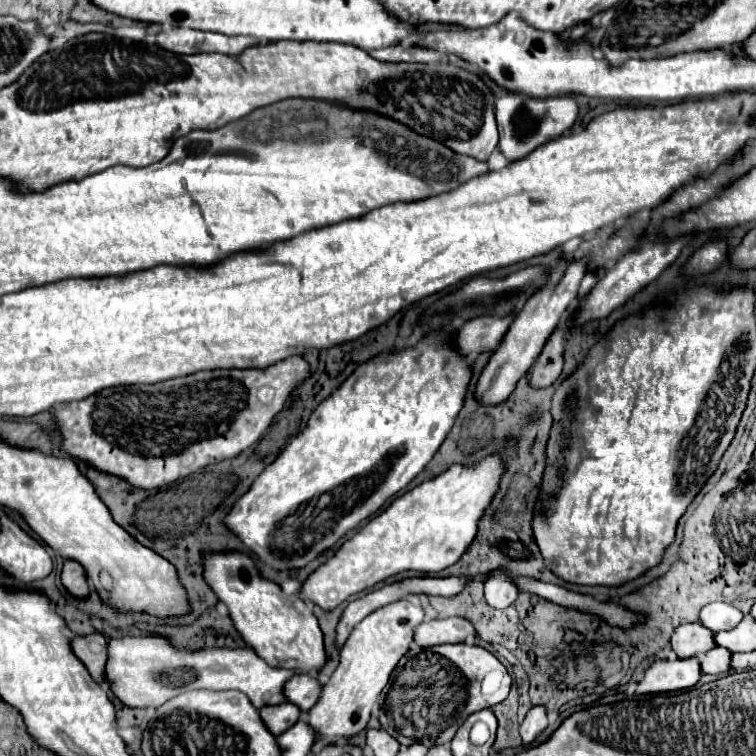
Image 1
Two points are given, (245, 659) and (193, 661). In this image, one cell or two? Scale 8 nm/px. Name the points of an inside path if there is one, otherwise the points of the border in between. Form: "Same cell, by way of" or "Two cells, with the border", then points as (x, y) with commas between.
Same cell, by way of (219, 658)

